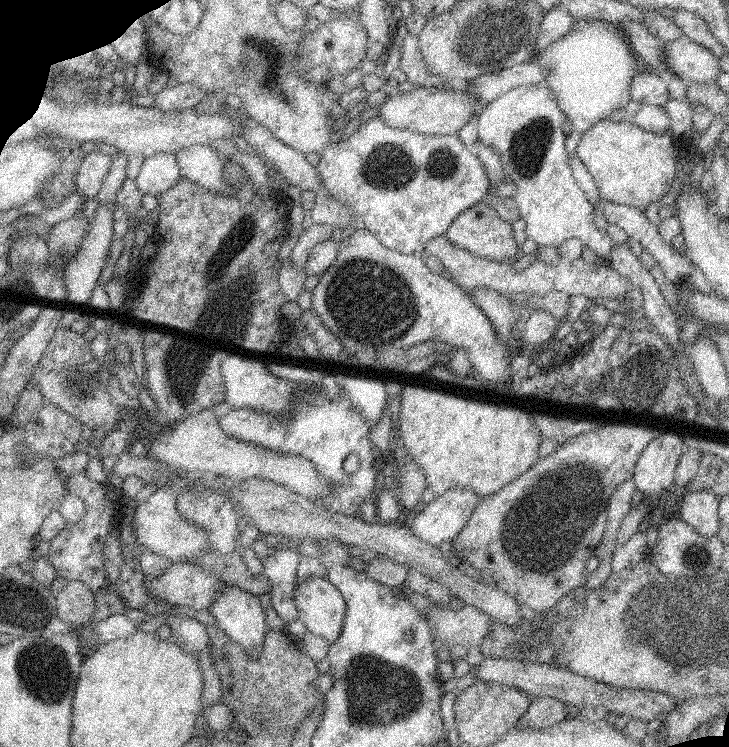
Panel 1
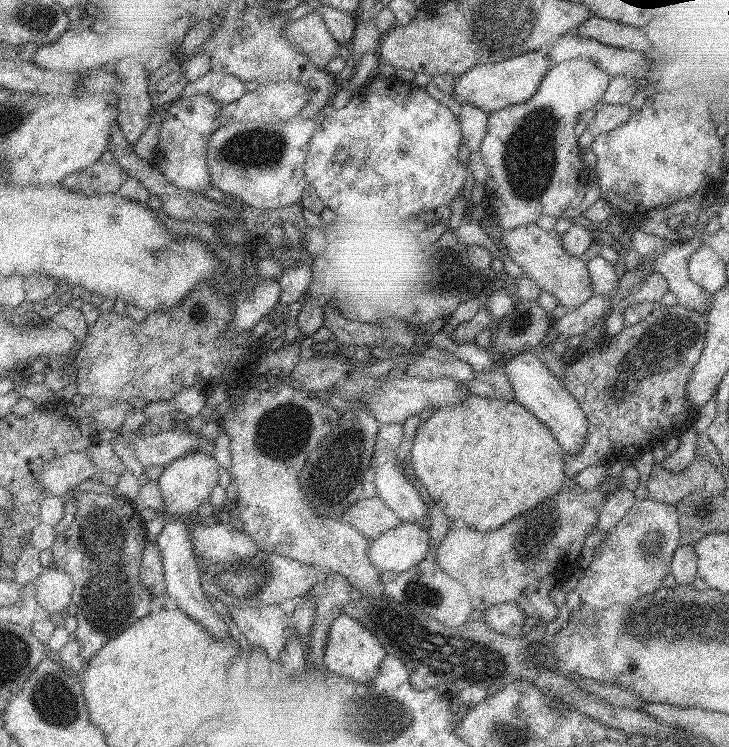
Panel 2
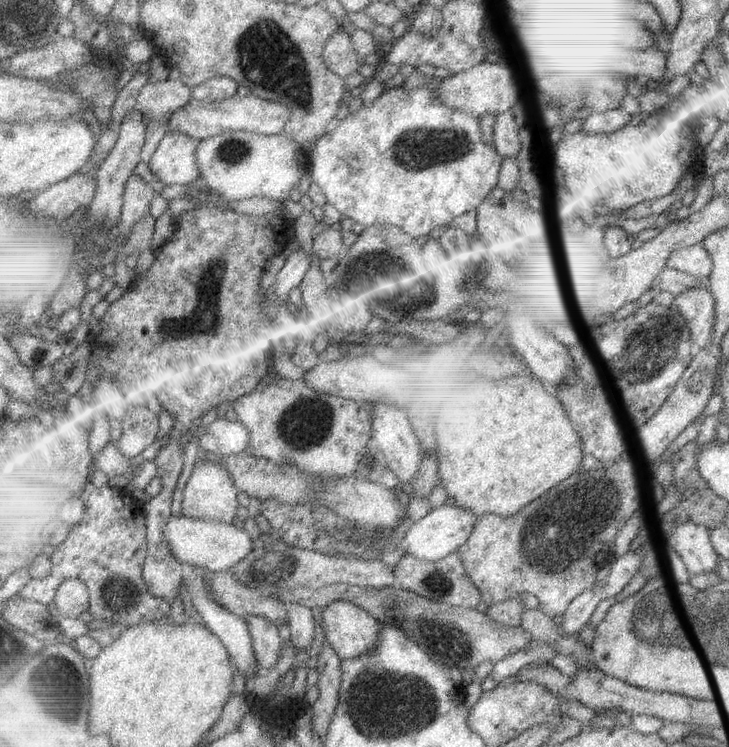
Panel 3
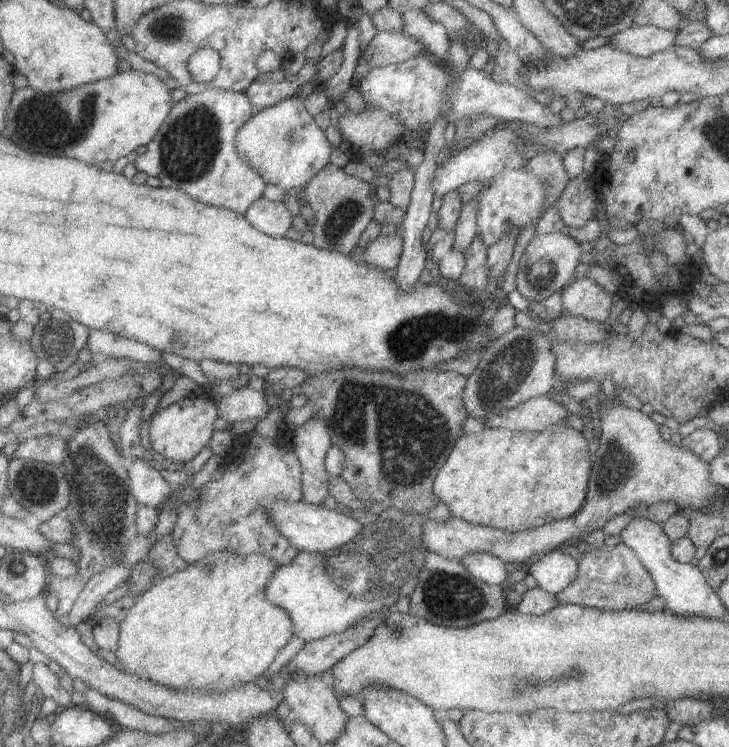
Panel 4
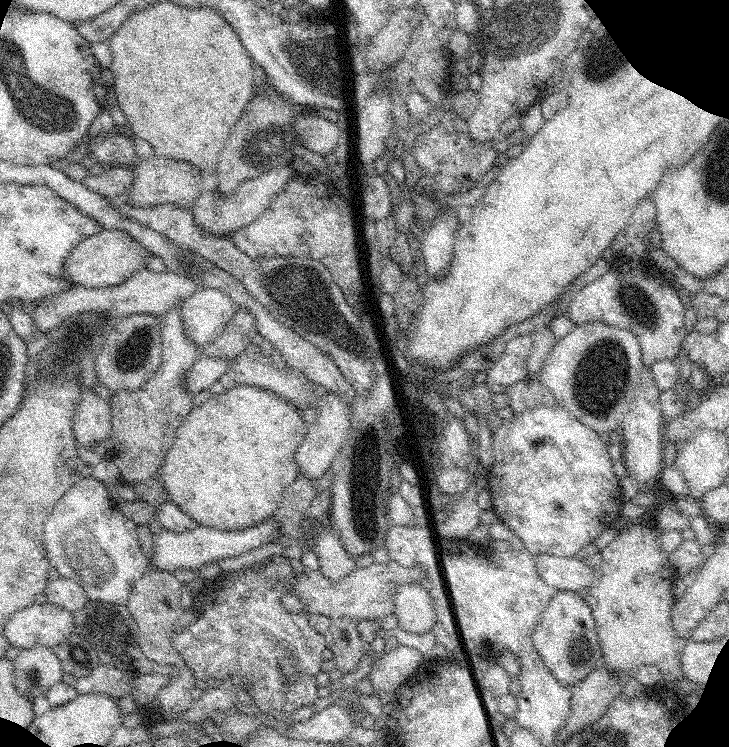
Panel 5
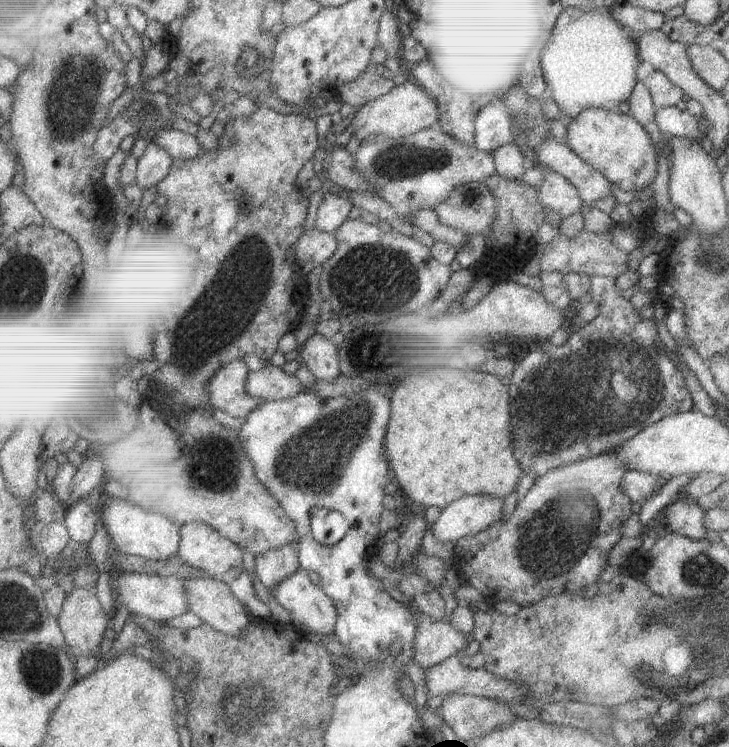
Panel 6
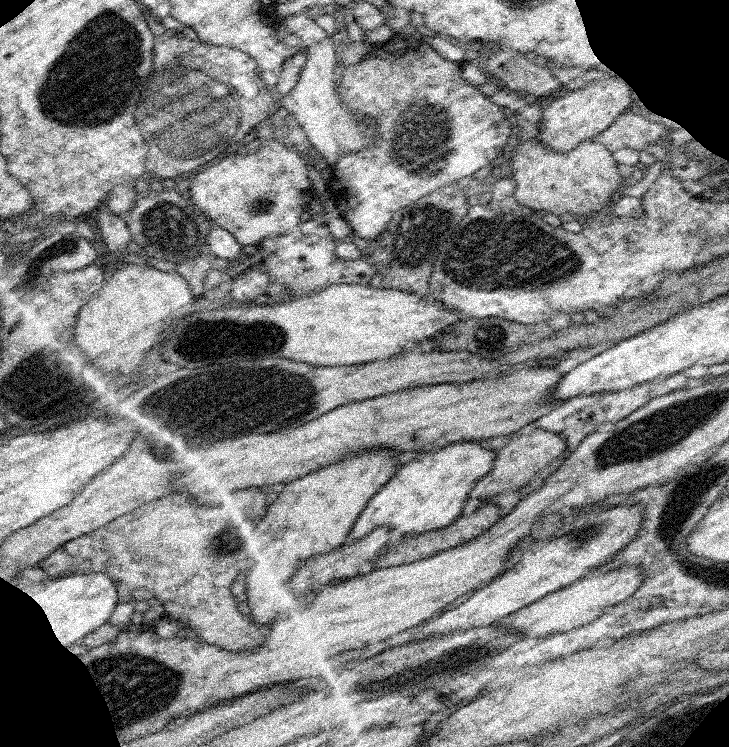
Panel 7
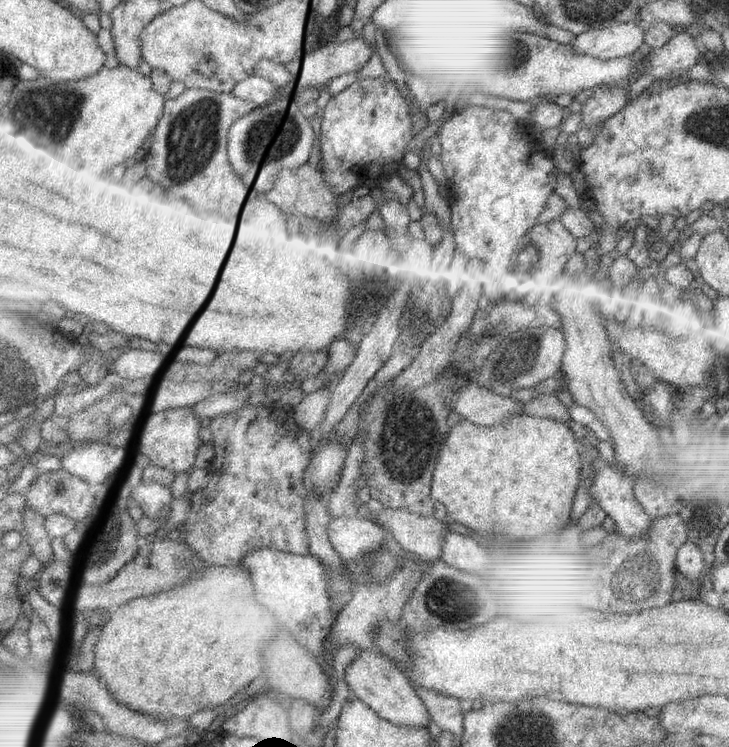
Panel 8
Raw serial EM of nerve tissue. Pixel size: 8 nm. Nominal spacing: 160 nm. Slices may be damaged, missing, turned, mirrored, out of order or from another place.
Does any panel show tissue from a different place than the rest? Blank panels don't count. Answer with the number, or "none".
7

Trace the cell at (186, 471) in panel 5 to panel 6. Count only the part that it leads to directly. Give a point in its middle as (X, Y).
(448, 434)

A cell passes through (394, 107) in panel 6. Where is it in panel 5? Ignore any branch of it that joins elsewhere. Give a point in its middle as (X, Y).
(566, 636)

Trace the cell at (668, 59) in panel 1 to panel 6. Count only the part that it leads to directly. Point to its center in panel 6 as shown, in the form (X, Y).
(706, 61)

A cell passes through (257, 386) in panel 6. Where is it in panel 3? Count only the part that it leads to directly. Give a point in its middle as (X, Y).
(362, 379)

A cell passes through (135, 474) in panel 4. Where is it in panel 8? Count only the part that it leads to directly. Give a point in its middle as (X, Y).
(157, 500)

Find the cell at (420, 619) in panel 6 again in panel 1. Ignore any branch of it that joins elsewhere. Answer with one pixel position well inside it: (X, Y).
(467, 627)

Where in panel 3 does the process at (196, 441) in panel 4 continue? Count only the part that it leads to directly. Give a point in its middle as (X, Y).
(209, 495)

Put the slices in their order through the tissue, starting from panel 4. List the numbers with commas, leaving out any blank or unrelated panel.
4, 8, 5, 2, 3, 1, 6

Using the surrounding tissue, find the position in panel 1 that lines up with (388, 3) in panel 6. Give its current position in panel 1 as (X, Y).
(387, 10)

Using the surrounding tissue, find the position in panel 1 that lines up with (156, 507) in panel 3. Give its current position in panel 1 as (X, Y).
(148, 498)

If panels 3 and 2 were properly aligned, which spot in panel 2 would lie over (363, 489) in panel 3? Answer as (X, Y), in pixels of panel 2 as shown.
(344, 496)

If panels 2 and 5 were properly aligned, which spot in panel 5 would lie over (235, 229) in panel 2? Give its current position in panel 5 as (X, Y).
(534, 314)

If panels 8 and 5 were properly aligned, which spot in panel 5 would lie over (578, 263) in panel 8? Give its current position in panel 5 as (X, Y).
(385, 623)

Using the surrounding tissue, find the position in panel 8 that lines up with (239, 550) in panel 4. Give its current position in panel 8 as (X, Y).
(233, 548)

